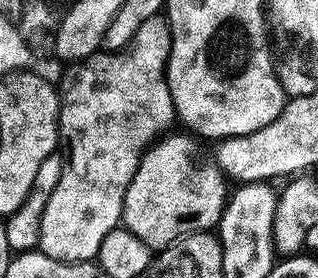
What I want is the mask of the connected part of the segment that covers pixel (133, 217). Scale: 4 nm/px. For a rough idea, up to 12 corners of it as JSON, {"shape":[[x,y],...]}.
{"shape":[[190,138],[141,157],[121,208],[150,251],[212,230],[227,202]]}

